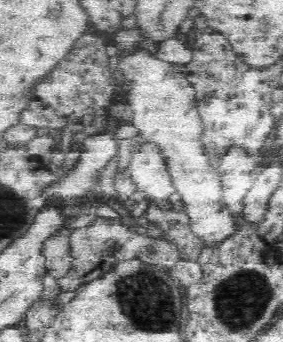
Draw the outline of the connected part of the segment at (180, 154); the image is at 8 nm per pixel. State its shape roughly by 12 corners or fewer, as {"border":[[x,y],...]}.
{"border":[[121,56],[132,124],[162,146],[192,232],[219,243],[239,224],[198,142],[179,66]]}

